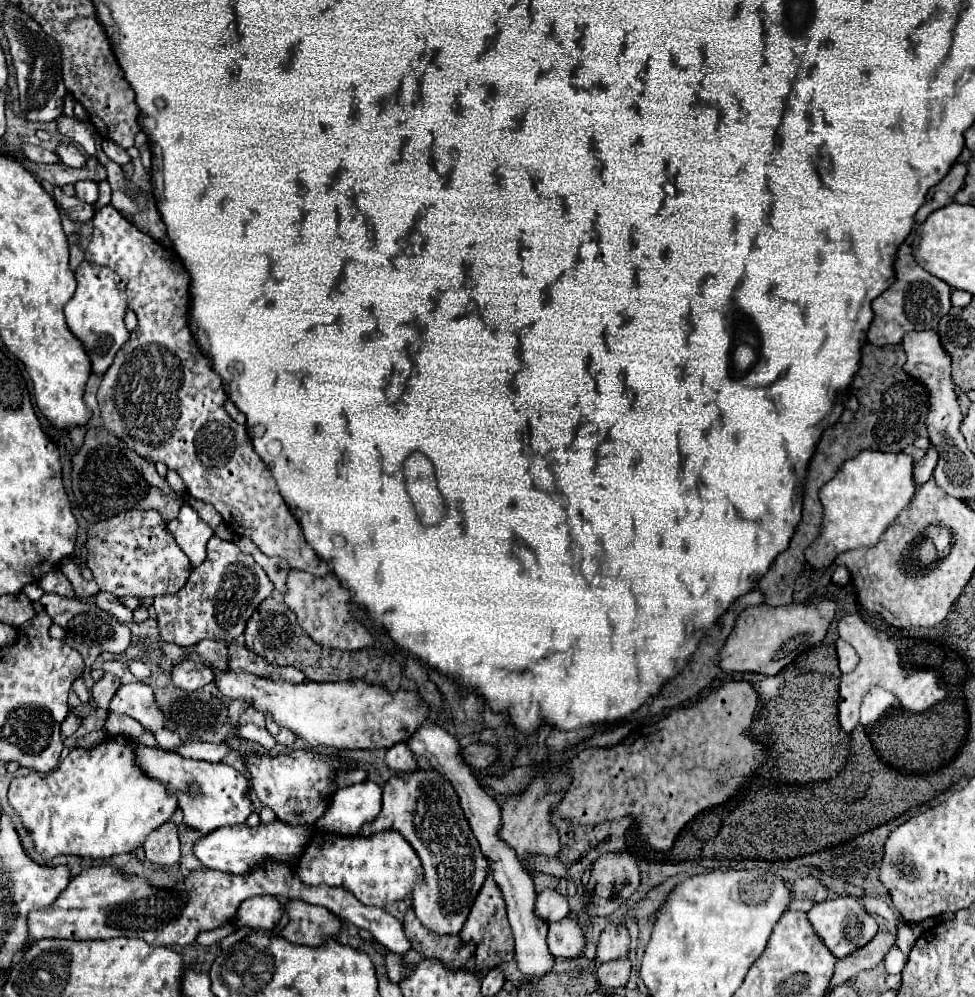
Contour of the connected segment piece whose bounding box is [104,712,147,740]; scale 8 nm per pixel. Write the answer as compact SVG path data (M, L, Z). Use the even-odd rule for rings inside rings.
M109 712L107 715L104 726L106 732L111 735L122 734L129 736L133 740L136 740L144 732L147 732L139 722L136 722L136 720L129 716L112 712Z

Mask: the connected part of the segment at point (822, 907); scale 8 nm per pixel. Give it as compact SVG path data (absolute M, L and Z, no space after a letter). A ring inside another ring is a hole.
M838 896L838 898L832 898L832 900L828 898L828 900L820 902L820 904L814 904L808 910L808 920L810 920L816 936L820 936L820 940L824 942L824 946L830 948L830 952L836 958L844 956L844 954L848 956L850 952L862 948L878 932L876 920L852 896Z

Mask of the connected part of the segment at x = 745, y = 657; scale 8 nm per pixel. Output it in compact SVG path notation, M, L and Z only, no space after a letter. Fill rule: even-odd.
M816 600L810 606L748 606L740 612L734 630L720 650L718 668L724 672L758 672L766 676L776 676L796 656L800 656L800 652L808 650L812 644L820 644L824 632L828 630L828 624L834 618L834 612L836 604L832 600Z

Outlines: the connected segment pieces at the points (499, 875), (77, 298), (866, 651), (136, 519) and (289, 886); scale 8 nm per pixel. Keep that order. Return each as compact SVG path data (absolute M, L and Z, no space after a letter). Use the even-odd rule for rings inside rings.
M426 720L422 724L422 728L408 740L408 746L410 746L410 750L412 750L414 756L428 758L430 764L440 774L444 774L452 782L452 786L456 788L456 792L460 796L462 810L464 810L464 814L466 814L466 818L470 822L470 828L472 828L476 840L480 842L482 854L492 864L494 882L498 884L498 890L502 892L502 898L506 902L508 920L510 920L512 934L514 934L514 940L516 940L516 962L518 962L518 968L526 976L534 976L534 978L544 976L554 966L554 956L548 952L548 944L546 944L548 922L542 920L536 914L536 896L538 894L536 894L532 876L522 868L516 852L498 836L498 832L502 828L502 818L500 818L500 806L498 806L498 802L484 792L484 788L480 786L478 778L474 776L474 772L470 770L470 766L464 762L464 758L460 754L458 740L452 738L444 728L436 726L432 720Z
M82 260L76 268L76 280L78 288L70 302L64 306L68 328L76 334L76 338L82 340L86 346L90 358L92 358L92 370L96 374L104 374L108 366L112 364L116 352L120 346L128 340L130 332L124 326L124 314L126 314L126 282L110 268L92 264L88 260Z
M858 614L842 618L838 622L838 632L840 632L842 640L852 644L860 660L854 672L842 676L842 684L840 684L838 710L840 710L840 724L842 724L844 732L850 734L856 728L860 702L862 702L862 698L868 692L870 686L882 686L882 688L894 692L901 706L910 710L910 712L924 712L932 704L940 702L946 696L946 692L940 686L940 678L934 672L930 672L930 670L912 670L912 672L906 674L904 668L900 666L896 641L879 639L876 632L874 632L874 628L864 624L864 620Z
M126 510L108 520L88 526L88 558L86 566L92 570L94 580L104 592L114 596L162 596L178 592L190 572L192 564L182 548L176 544L166 522L154 510Z
M262 860L248 874L236 876L216 870L194 870L182 878L174 888L156 888L148 884L144 876L126 874L112 864L92 866L72 878L70 886L58 896L58 900L44 908L32 910L28 916L30 942L42 938L76 938L76 940L108 940L118 936L140 938L152 946L186 946L196 942L202 930L212 930L236 920L236 912L246 898L272 894L290 900L304 900L328 908L342 920L368 930L390 952L406 954L412 946L404 934L402 922L388 914L384 908L366 906L346 892L344 888L320 884L304 886L296 876L294 866L280 860Z

